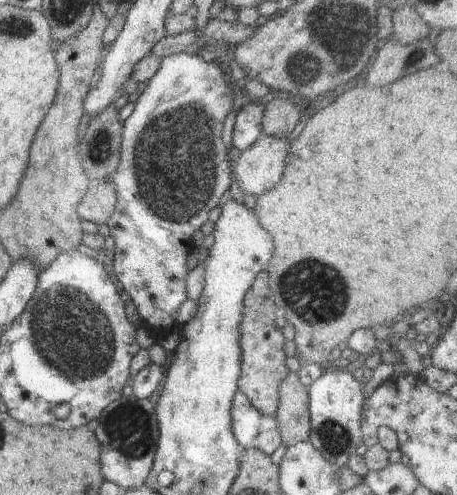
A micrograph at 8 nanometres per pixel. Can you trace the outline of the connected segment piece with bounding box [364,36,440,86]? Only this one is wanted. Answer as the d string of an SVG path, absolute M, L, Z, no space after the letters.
M392 36L378 47L376 59L368 70L364 84L386 86L394 80L418 72L422 68L432 68L440 62L428 37L402 44Z

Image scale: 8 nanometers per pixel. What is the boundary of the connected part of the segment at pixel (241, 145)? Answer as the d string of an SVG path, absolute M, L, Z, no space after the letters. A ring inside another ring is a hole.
M255 100L240 108L236 116L236 123L232 124L233 129L233 146L241 152L254 144L263 134L262 121L264 118L264 105L257 103Z

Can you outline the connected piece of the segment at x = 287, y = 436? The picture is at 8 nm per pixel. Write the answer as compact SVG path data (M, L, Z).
M290 371L279 387L279 408L276 427L281 432L283 446L288 448L299 442L308 442L312 433L307 387L300 383L298 372Z

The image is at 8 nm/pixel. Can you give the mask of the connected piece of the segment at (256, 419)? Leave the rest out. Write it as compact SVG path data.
M238 389L231 404L232 430L241 448L254 449L257 446L257 436L263 425L264 417L248 400L248 397Z

